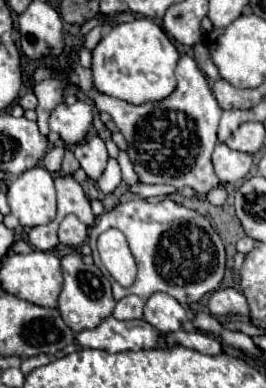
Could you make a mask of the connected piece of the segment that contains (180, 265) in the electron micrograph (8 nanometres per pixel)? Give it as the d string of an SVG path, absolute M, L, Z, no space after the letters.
M165 197L159 203L149 203L145 199L133 199L115 205L111 211L105 211L97 217L95 225L89 231L89 245L95 255L95 263L99 267L95 241L107 229L119 229L131 247L131 253L137 261L139 273L131 287L121 287L113 281L113 297L115 301L123 299L129 293L139 295L141 299L149 299L153 293L163 291L175 297L181 305L197 303L205 293L215 291L225 275L225 249L217 231L211 227L207 217L199 215L193 209L187 209L173 199Z

